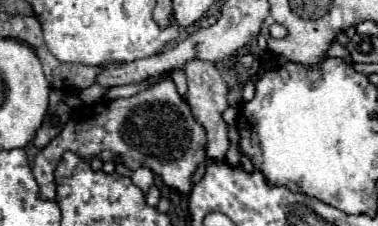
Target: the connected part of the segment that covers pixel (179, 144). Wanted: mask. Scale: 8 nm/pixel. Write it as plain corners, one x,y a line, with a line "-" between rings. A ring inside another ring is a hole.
164,75
160,81
128,99
84,105
72,111
72,117
64,125
62,133
54,137
34,159
32,175
40,187
38,195
44,201
50,199
50,175
54,173
64,151
72,151
84,161
100,157
104,163
122,163
132,171
148,167
164,181
164,185
188,193
192,187
192,173
198,163
206,161
206,131
192,117
190,107
178,95
172,77

